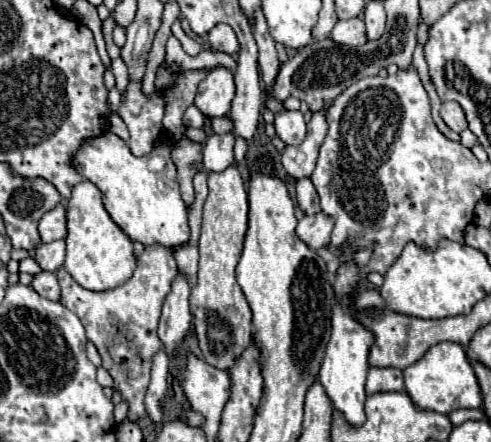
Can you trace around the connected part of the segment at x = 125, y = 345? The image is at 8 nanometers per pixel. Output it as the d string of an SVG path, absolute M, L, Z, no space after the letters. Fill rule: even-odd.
M147 246L137 260L137 268L133 276L125 284L111 290L93 292L79 286L64 269L60 269L57 273L61 284L59 302L71 312L75 312L83 322L87 330L87 340L95 344L95 348L103 358L103 368L113 378L113 388L121 394L121 400L129 404L127 418L131 422L147 418L143 398L149 386L153 358L163 346L157 336L157 324L163 302L171 292L171 284L175 276L177 276L177 264L173 252L163 246Z

